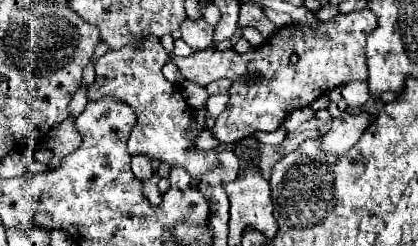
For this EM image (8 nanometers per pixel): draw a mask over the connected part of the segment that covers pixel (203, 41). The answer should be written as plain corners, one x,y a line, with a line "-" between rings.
186,19
180,25
182,31
182,39
196,51
200,49
208,49
212,47
212,35
214,35
214,27
210,23
206,23
204,19

